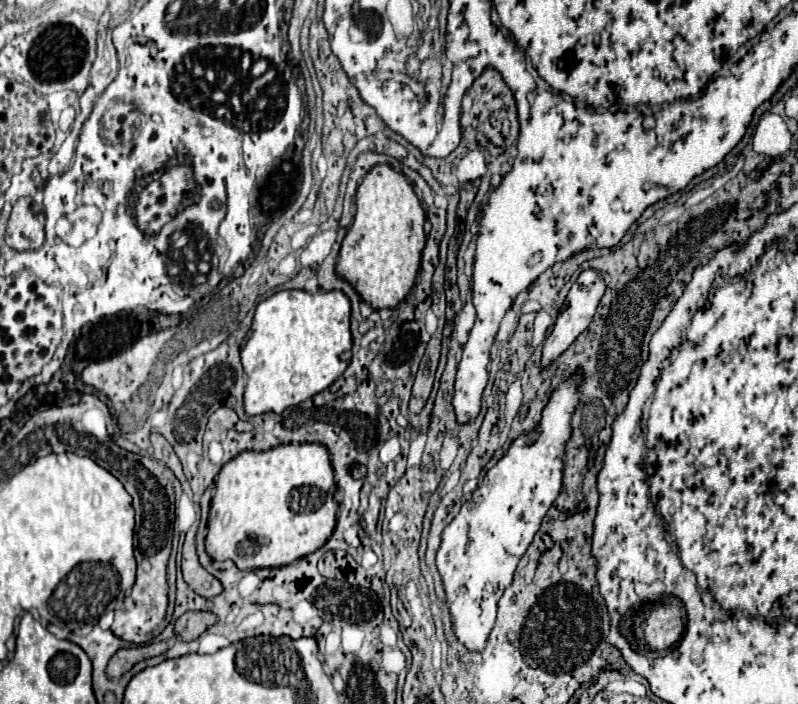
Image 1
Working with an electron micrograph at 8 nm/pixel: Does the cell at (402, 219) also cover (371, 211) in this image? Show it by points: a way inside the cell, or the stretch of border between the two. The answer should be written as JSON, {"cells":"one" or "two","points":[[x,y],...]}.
{"cells":"one","points":[[387,211]]}

